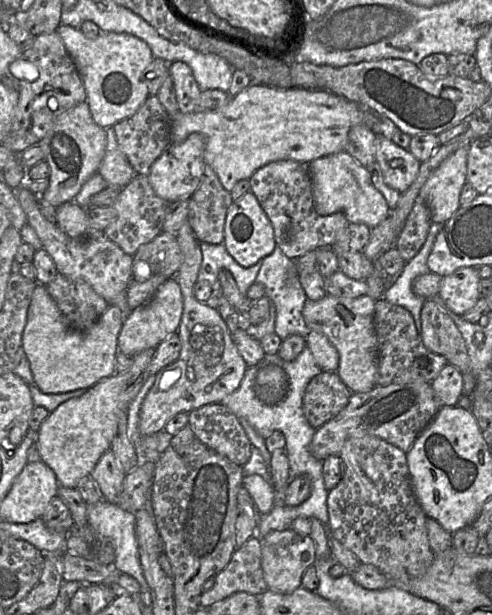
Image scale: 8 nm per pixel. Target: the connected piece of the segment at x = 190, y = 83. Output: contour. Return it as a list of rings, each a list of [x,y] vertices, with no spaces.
[[[173,62],[169,64],[169,75],[173,80],[179,111],[182,113],[198,111],[201,89],[191,67],[184,62]]]

